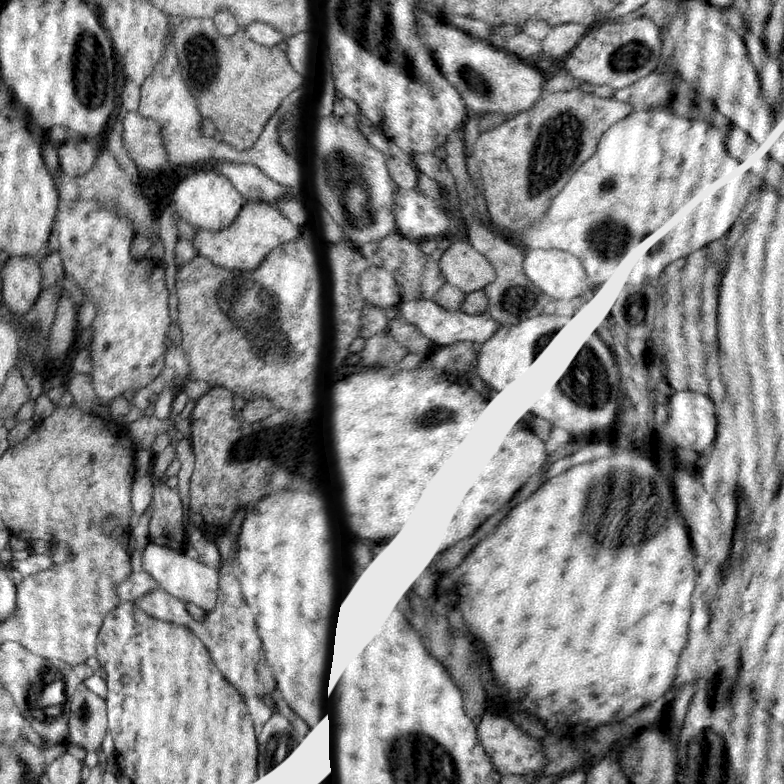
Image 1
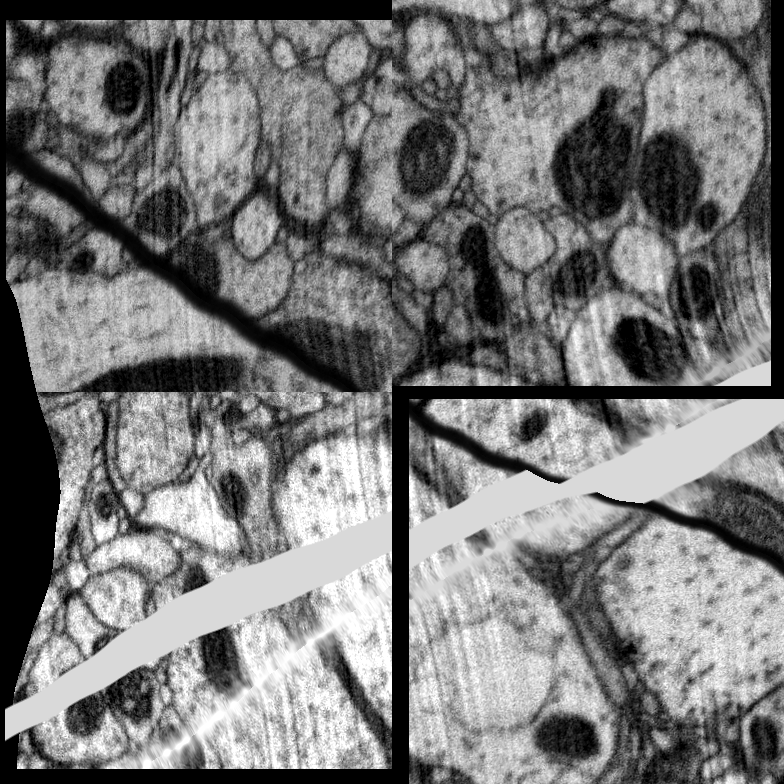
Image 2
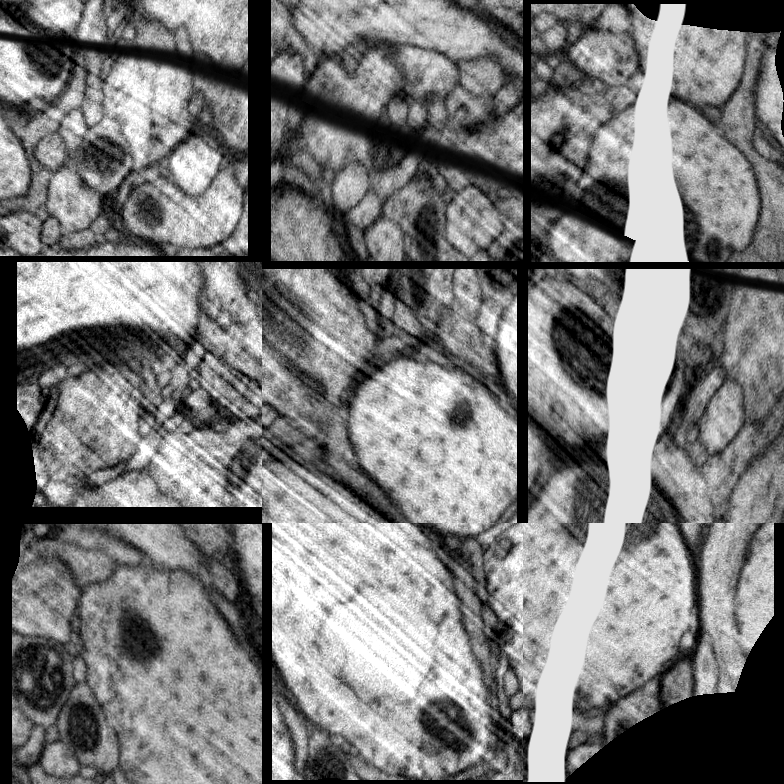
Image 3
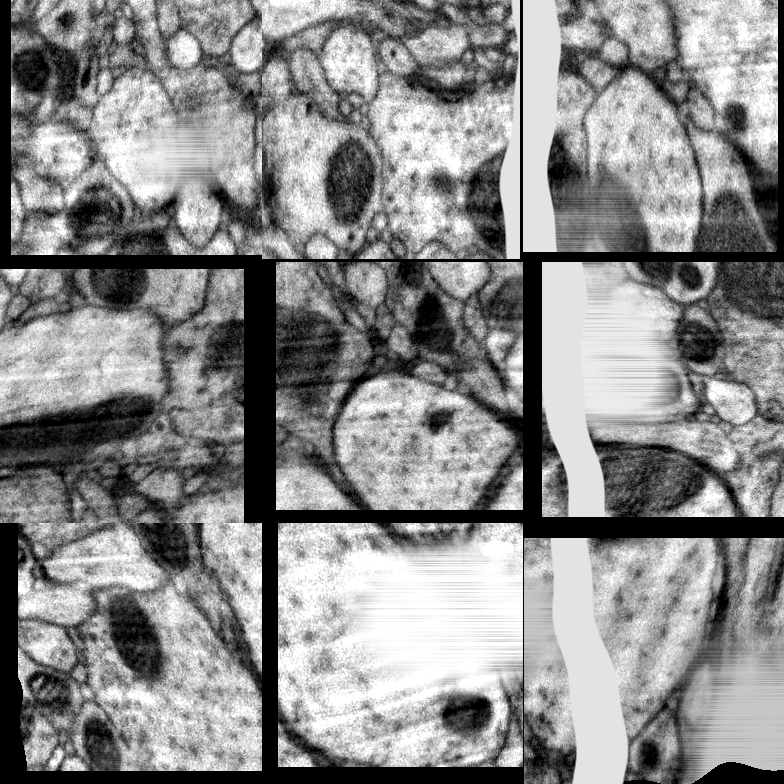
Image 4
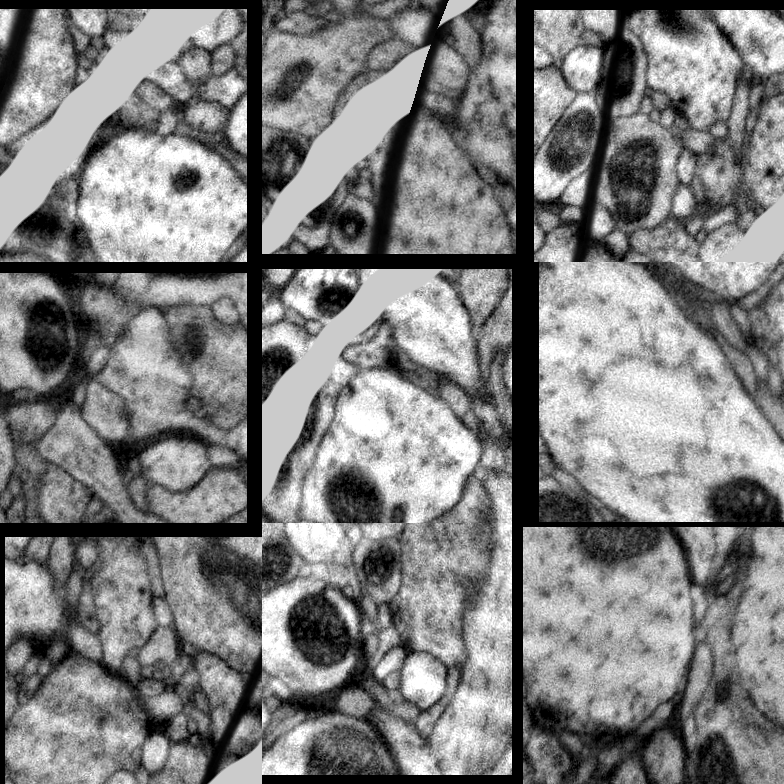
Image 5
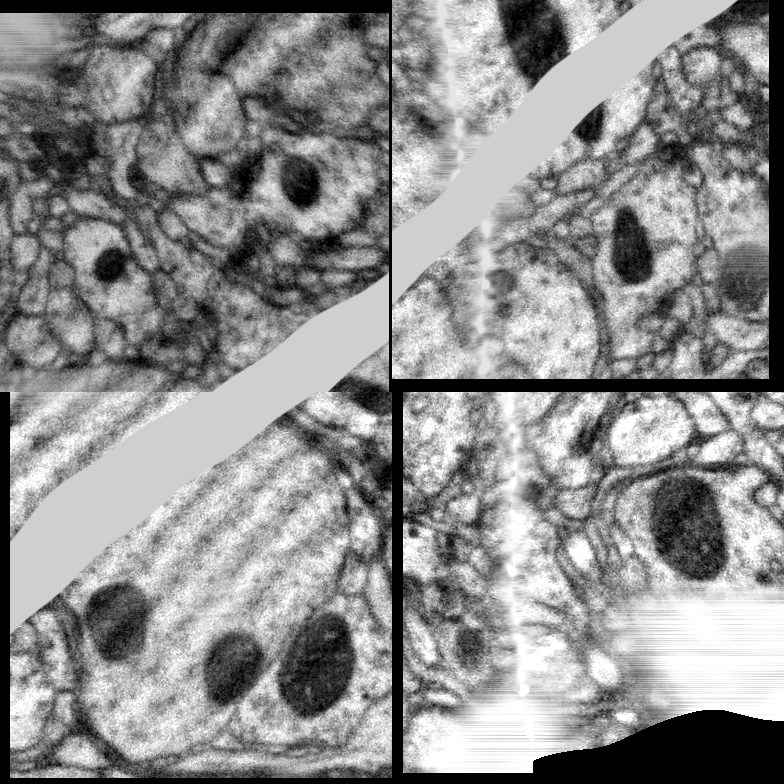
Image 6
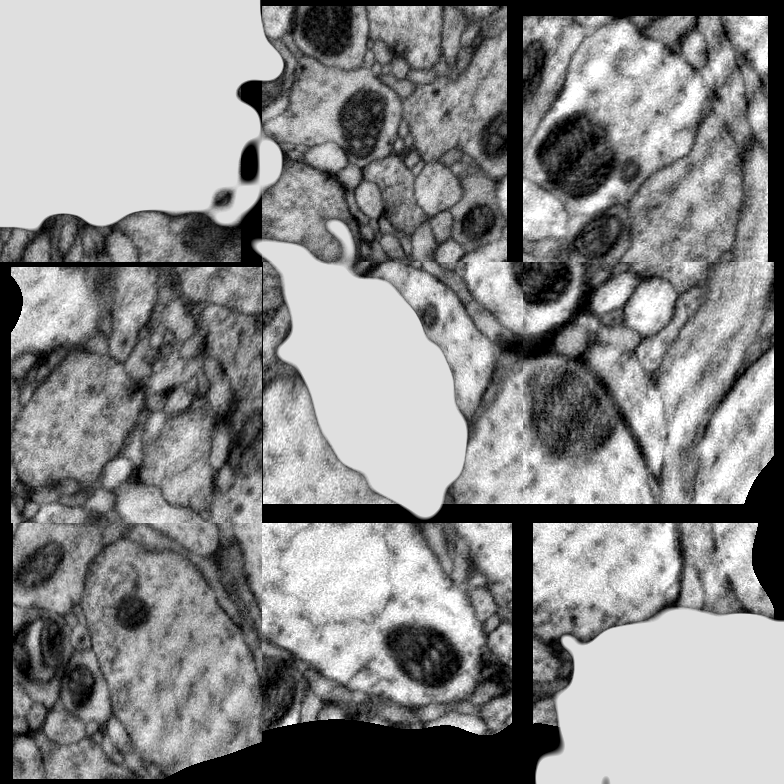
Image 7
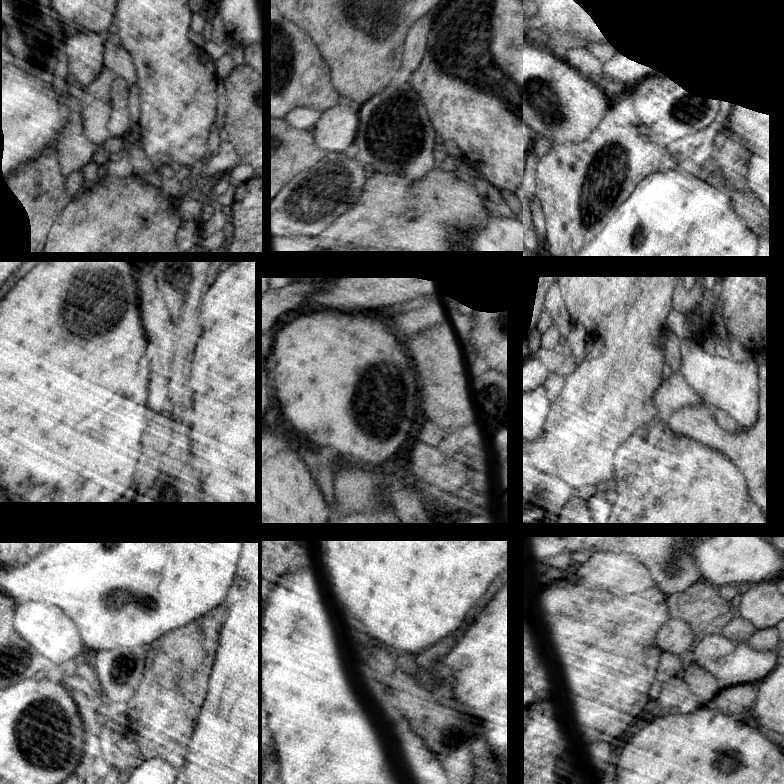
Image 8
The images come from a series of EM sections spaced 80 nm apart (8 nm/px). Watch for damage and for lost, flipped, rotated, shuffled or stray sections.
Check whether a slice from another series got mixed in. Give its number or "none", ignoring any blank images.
6

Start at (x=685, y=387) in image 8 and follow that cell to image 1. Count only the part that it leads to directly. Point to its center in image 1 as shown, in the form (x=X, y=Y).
(x=141, y=582)

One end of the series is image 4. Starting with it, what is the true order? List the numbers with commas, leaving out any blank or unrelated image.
4, 2, 3, 7, 5, 1, 8

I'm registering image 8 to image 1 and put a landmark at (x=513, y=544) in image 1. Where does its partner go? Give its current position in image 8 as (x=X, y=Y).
(x=493, y=635)

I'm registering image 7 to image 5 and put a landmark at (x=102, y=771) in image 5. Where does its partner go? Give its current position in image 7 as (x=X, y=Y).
(x=98, y=457)

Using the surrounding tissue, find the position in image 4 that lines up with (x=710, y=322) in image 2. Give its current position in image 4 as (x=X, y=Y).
(x=704, y=359)

